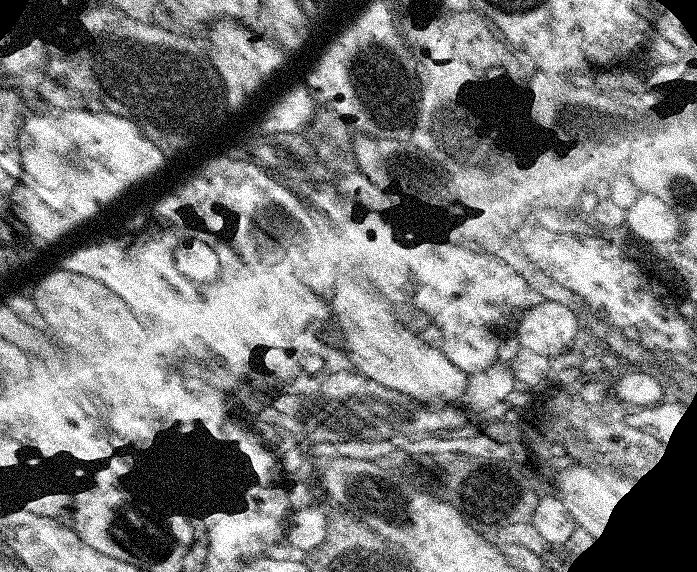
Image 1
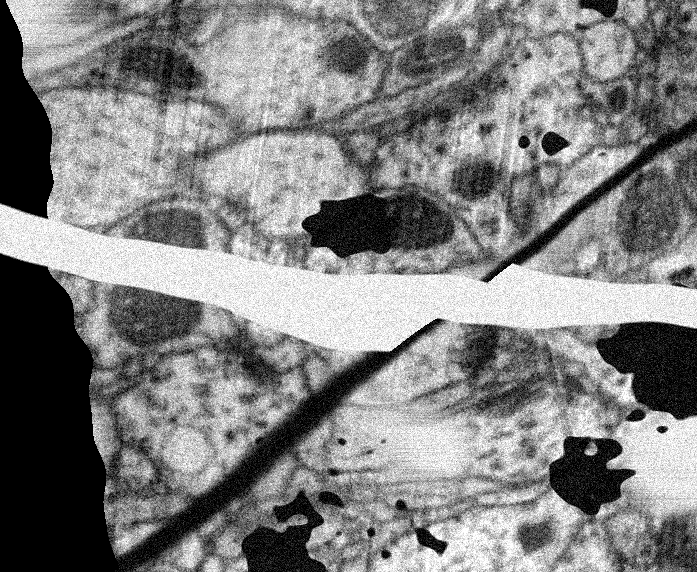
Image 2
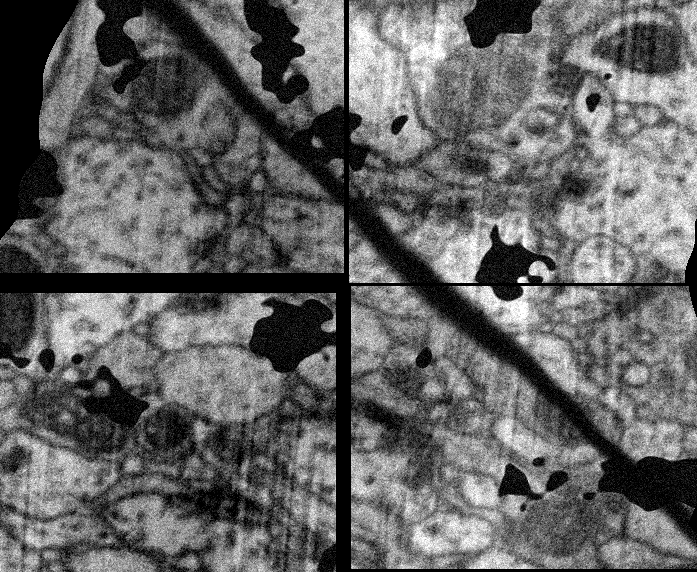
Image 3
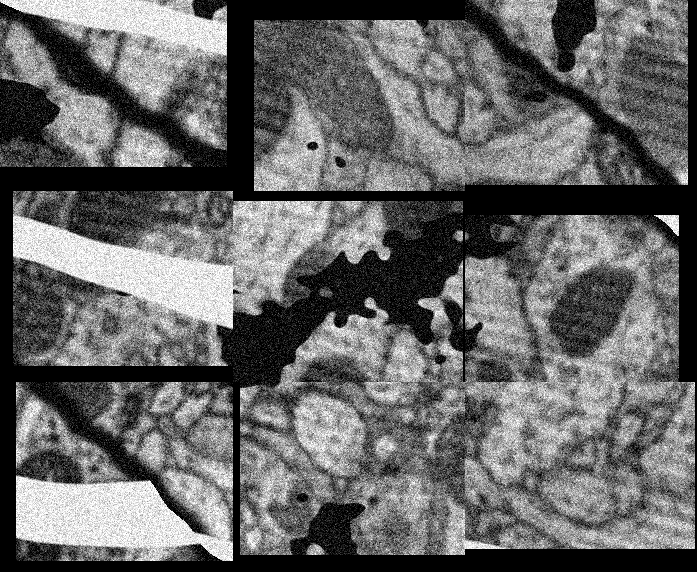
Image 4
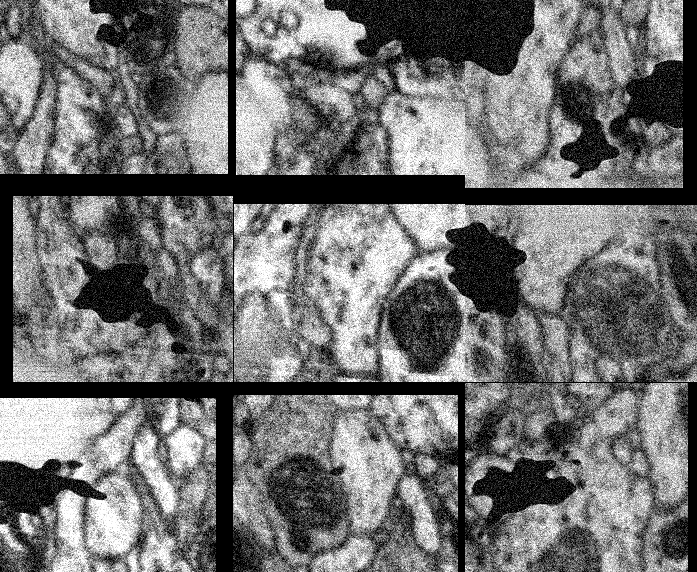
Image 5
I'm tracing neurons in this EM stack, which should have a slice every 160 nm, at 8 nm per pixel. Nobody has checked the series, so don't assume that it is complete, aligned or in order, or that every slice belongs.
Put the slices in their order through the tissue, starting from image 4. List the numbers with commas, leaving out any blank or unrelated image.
4, 1, 2, 3, 5

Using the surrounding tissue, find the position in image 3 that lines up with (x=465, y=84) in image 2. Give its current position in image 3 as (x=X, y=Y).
(x=456, y=203)

